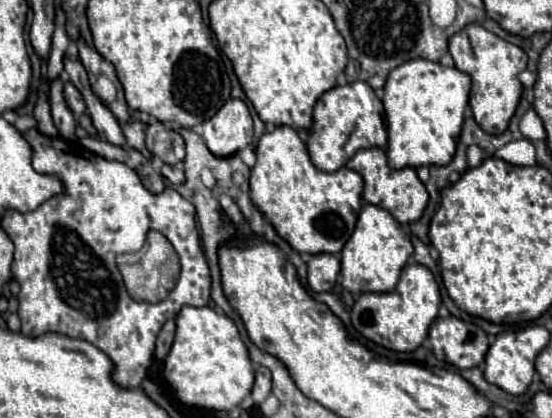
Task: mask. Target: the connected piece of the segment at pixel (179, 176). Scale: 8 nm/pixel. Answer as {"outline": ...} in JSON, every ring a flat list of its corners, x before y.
{"outline":[[164,165,162,167,162,171,160,171,172,185,182,185,184,181,186,181,186,177,184,177,184,171,182,169,178,169,178,167,170,167,170,165]]}

